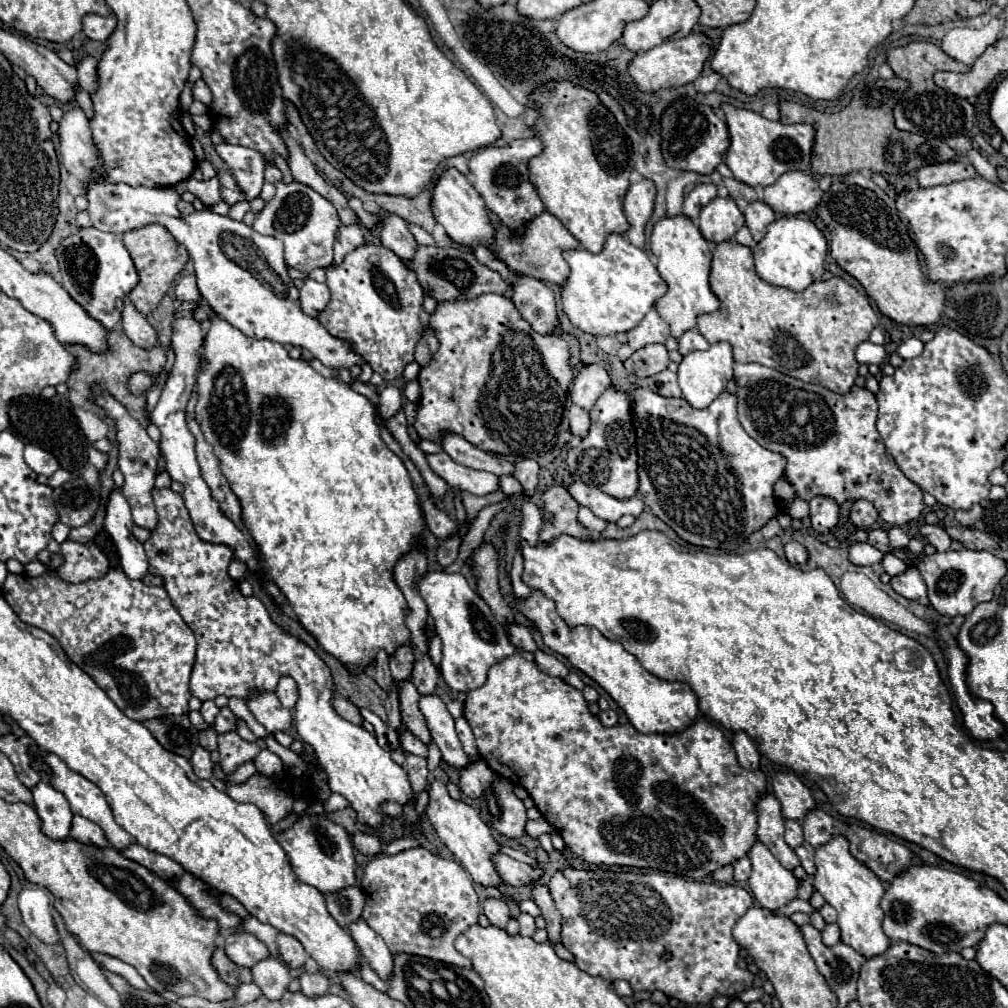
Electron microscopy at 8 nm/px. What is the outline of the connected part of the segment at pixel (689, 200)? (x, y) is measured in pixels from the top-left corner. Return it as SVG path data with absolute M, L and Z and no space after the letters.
M699 184L699 186L695 186L695 188L685 196L683 214L685 214L689 220L697 222L699 210L701 210L705 204L709 204L715 196L717 196L715 184Z

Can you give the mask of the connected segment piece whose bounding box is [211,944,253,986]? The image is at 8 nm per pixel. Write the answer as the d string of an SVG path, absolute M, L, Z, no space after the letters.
M217 944L217 948L215 948L215 952L213 952L213 956L211 956L211 964L213 964L213 968L215 968L217 974L219 974L219 978L221 978L225 984L239 986L239 984L243 984L243 982L251 982L251 980L253 980L253 978L251 978L251 970L233 964L233 962L227 958L227 954L225 954L225 950L223 950L221 944Z

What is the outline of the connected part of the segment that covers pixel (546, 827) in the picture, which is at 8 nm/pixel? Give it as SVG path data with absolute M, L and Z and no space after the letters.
M545 818L529 820L529 822L527 822L527 834L529 834L531 838L539 838L539 836L541 836L541 834L545 834L545 832L553 832L551 824L549 824L549 822L545 822Z

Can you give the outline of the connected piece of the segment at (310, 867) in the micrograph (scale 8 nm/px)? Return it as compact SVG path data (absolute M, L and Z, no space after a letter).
M325 816L301 818L289 830L275 834L275 838L289 854L293 872L297 874L297 878L301 878L301 882L309 882L323 894L339 892L355 884L357 876L355 876L355 856L353 856L351 838L341 826L333 824Z

